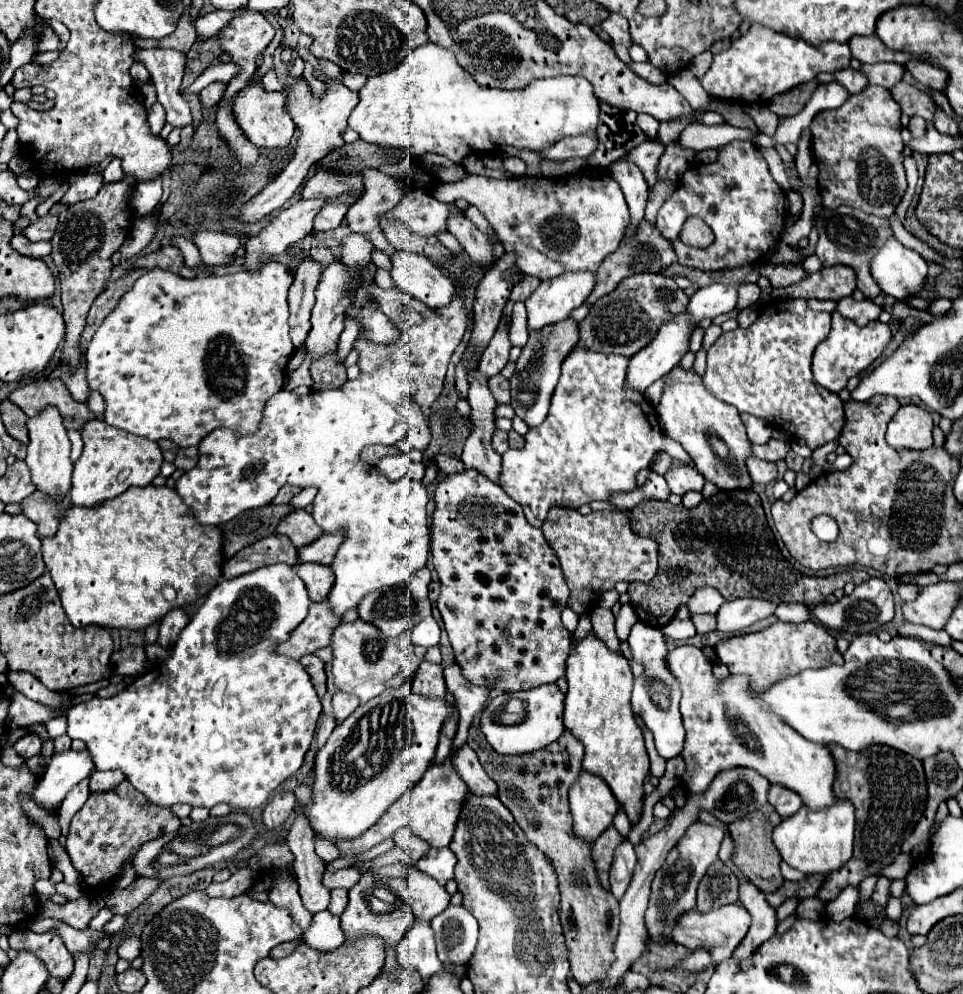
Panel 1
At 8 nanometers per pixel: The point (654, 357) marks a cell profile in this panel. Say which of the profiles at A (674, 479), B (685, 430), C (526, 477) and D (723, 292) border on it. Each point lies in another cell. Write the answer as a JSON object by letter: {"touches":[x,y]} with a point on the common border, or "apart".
{"A":"apart","B":{"touches":[670,370]},"C":{"touches":[625,381]},"D":{"touches":[689,319]}}

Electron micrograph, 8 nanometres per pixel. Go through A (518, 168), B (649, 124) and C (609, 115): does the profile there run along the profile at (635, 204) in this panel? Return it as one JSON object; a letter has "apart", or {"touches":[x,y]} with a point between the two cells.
{"A":"apart","B":"apart","C":{"touches":[614,162]}}

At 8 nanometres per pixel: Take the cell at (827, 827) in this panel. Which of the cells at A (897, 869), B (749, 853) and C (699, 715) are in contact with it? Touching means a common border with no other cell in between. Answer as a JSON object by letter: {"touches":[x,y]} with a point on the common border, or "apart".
{"A":"apart","B":{"touches":[774,844]},"C":{"touches":[818,810]}}

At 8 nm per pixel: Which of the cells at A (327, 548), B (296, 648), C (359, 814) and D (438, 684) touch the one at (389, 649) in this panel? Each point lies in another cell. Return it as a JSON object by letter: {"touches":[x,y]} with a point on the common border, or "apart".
{"A":"apart","B":{"touches":[331,634]},"C":{"touches":[384,690]},"D":{"touches":[417,671]}}

